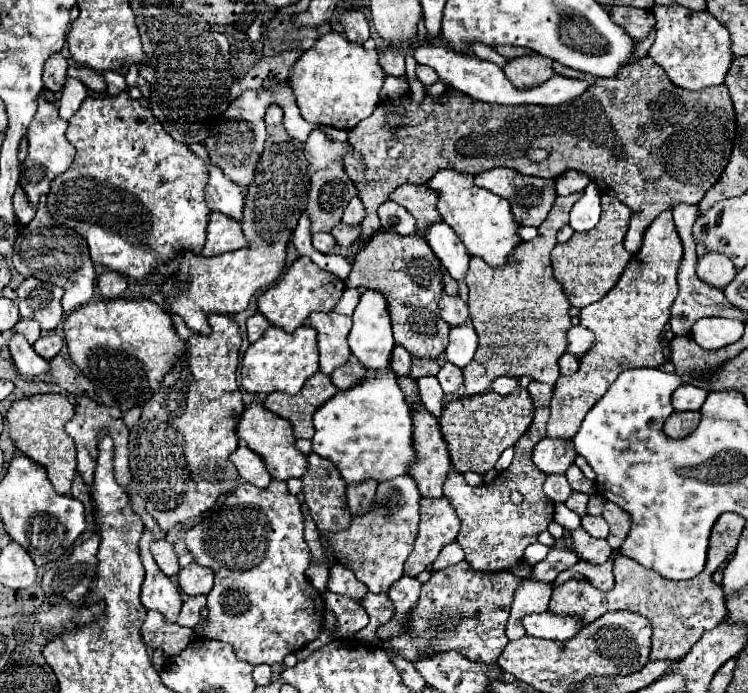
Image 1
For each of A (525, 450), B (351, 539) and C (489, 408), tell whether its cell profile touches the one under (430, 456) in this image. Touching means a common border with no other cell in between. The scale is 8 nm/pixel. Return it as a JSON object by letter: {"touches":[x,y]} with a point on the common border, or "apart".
{"A":{"touches":[445,480]},"B":{"touches":[415,483]},"C":{"touches":[444,440]}}

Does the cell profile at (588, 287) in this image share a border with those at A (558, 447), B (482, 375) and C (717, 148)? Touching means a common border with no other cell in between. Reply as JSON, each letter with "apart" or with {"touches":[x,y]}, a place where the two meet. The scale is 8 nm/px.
{"A":"apart","B":{"touches":[555,278]},"C":{"touches":[628,223]}}

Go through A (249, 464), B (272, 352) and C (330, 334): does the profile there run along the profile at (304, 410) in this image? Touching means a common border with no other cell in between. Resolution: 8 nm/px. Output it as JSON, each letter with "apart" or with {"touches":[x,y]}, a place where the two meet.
{"A":"apart","B":{"touches":[292,394]},"C":{"touches":[324,373]}}

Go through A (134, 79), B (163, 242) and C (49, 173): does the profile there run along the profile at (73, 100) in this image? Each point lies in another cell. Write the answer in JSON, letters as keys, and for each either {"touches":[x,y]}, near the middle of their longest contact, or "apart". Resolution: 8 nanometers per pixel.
{"A":"apart","B":{"touches":[78,109]},"C":{"touches":[59,114]}}

